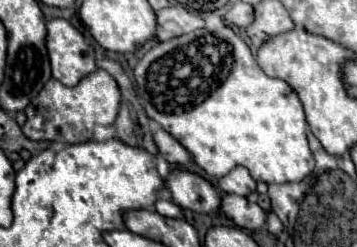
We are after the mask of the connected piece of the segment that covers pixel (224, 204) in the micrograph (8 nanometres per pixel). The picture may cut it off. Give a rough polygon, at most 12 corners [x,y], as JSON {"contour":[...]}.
{"contour":[[222,195],[218,211],[240,229],[256,231],[264,209],[240,195]]}

